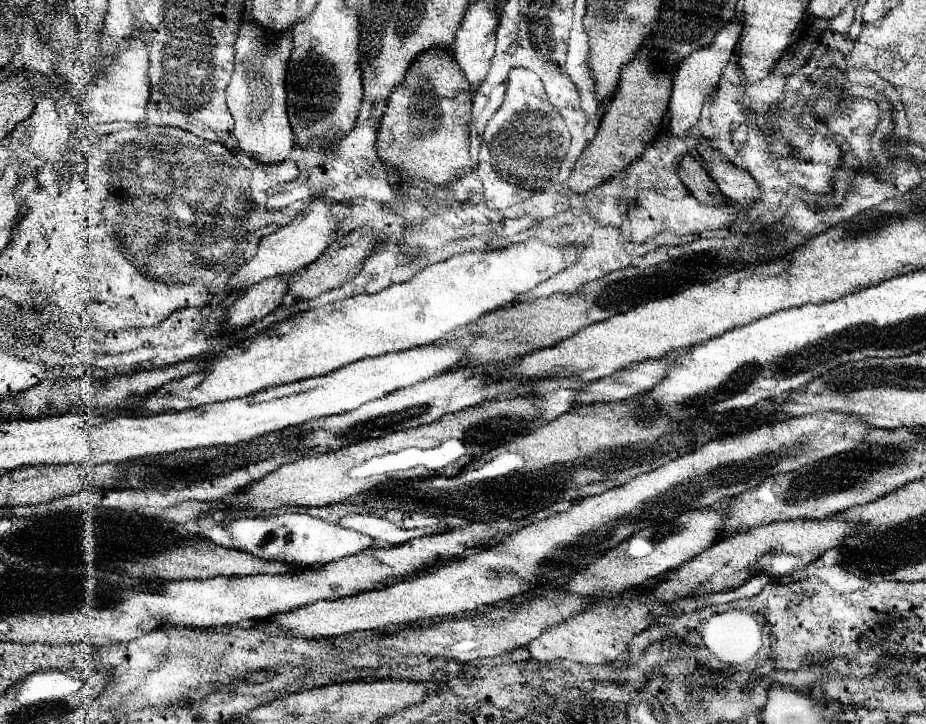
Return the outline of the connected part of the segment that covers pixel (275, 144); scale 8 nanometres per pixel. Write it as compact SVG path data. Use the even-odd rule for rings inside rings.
M242 12L240 18L240 32L238 32L238 40L236 40L236 64L234 64L234 72L232 72L232 80L226 88L226 98L228 98L228 108L230 114L234 118L234 138L238 142L238 148L252 154L254 158L262 160L262 162L282 162L288 158L288 152L292 148L294 142L294 134L292 134L292 126L288 126L288 110L286 110L286 86L284 86L284 78L286 78L286 64L292 52L292 38L284 36L286 32L282 32L282 36L270 36L272 32L264 30L264 26L252 22L252 18L248 18L246 12Z

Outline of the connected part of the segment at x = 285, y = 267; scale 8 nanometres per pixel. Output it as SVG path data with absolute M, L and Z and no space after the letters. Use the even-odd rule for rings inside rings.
M324 196L312 198L306 204L306 208L290 224L282 226L274 234L268 234L260 240L258 254L248 264L240 266L240 270L230 280L230 288L232 290L248 288L260 280L266 280L266 278L272 278L278 274L290 274L290 272L296 272L296 270L312 264L326 250L330 240L336 240L338 224L340 224L338 216L332 216L332 202L324 200Z

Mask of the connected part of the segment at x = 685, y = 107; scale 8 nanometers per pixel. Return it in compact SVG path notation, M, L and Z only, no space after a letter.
M734 16L732 22L728 22L728 26L724 26L722 30L716 32L716 38L712 38L712 42L708 46L702 46L700 50L696 50L696 54L688 56L676 68L676 72L674 72L674 86L672 86L672 98L670 98L670 108L668 108L668 112L670 112L670 118L668 118L670 134L674 134L678 138L684 138L688 128L698 122L704 98L714 94L714 90L718 86L718 80L720 80L728 60L730 60L730 54L734 52L734 48L738 44L740 22L742 22L742 18Z

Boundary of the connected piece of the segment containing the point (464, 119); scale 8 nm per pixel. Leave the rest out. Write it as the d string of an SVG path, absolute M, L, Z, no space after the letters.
M432 48L424 54L418 54L412 66L408 68L404 84L396 86L388 96L384 106L384 116L380 120L380 146L378 156L398 170L398 174L390 174L390 180L396 182L402 176L420 176L434 184L444 184L452 178L460 178L470 170L470 152L468 152L468 122L472 110L472 90L460 66L452 58L448 48Z

